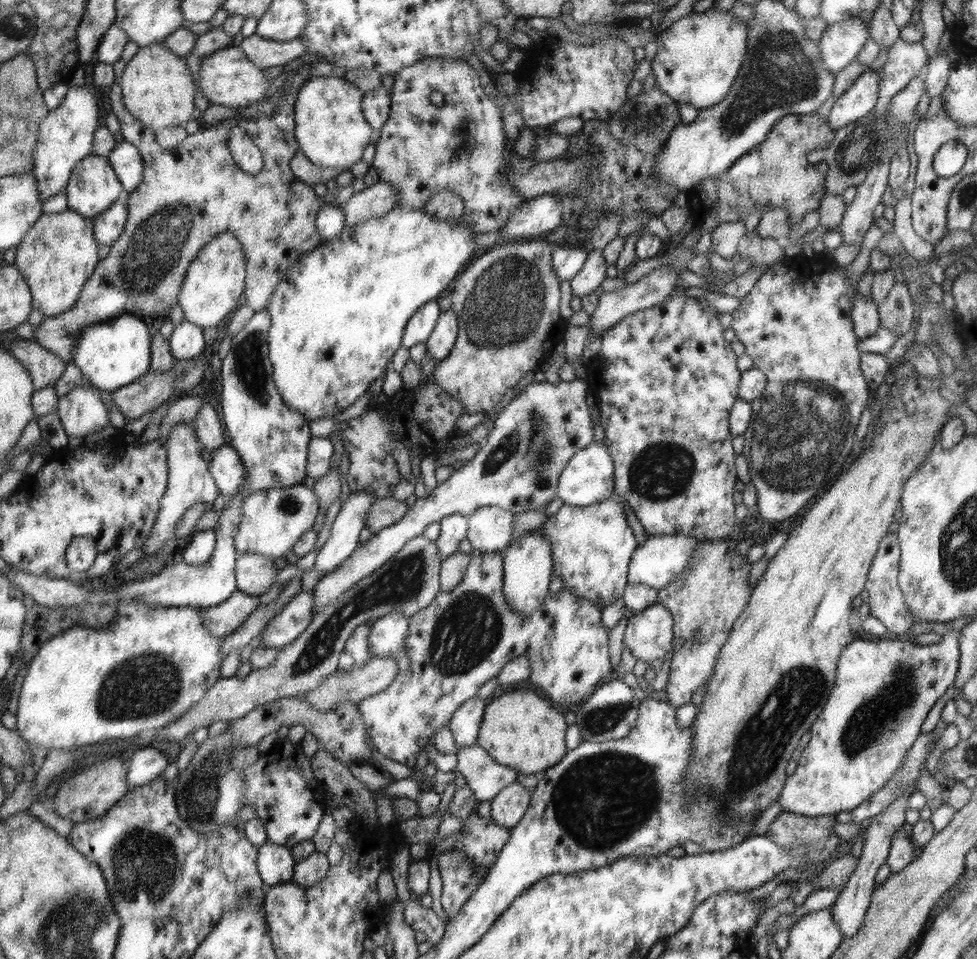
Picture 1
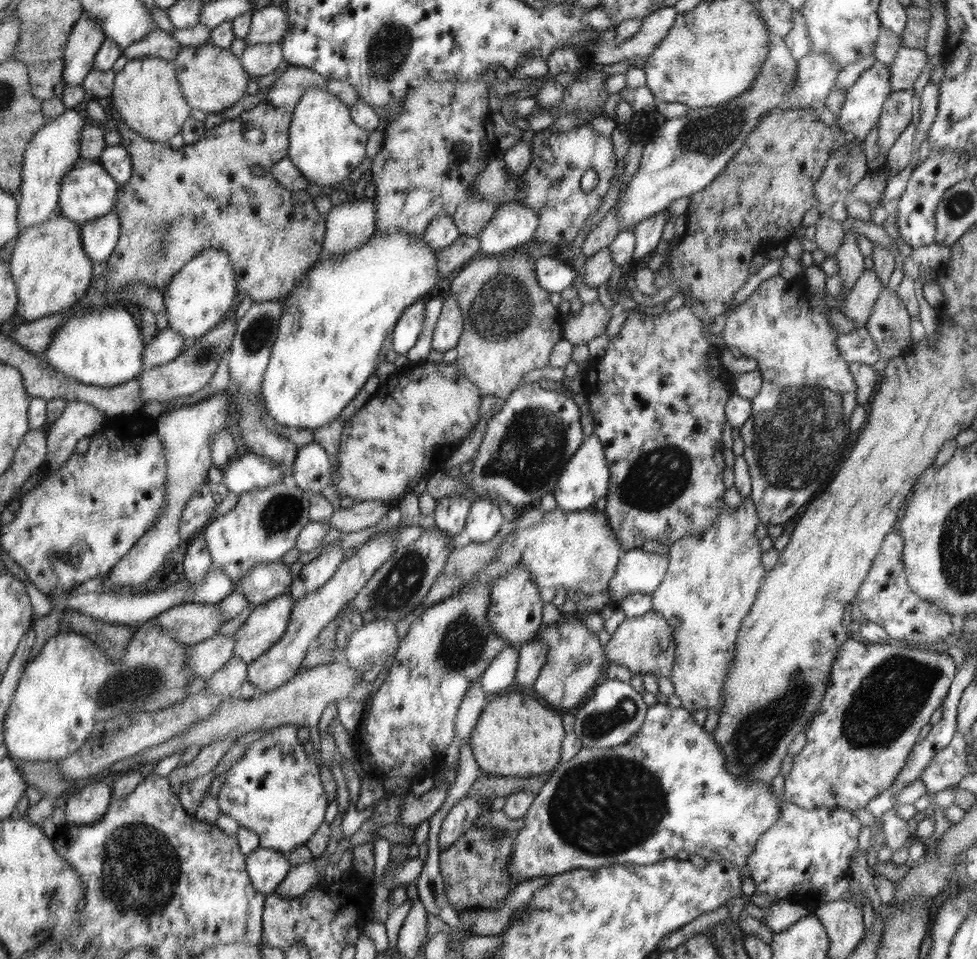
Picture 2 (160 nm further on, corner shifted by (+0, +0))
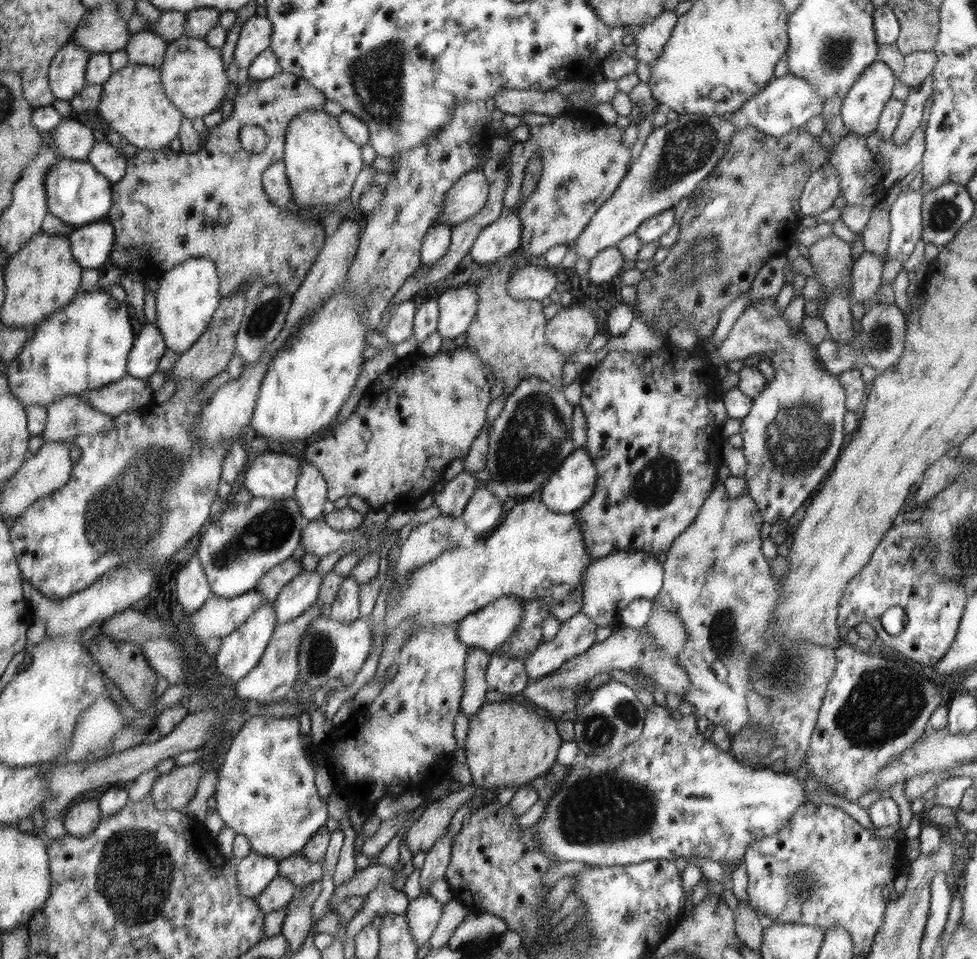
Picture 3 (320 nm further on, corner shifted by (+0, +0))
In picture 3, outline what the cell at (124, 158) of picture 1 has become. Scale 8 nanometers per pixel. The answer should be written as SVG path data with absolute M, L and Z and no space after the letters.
M107 139L94 144L87 160L113 184L124 178L127 158Z

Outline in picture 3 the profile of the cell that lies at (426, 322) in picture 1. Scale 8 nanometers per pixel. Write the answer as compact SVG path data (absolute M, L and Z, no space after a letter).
M407 300L394 305L389 310L389 319L385 320L387 323L381 332L388 342L396 346L413 335L413 318L416 309L414 300Z

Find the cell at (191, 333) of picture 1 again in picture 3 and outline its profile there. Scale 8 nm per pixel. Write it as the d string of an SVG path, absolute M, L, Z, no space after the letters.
M153 323L144 324L130 352L127 374L140 379L152 376L166 350L159 328Z

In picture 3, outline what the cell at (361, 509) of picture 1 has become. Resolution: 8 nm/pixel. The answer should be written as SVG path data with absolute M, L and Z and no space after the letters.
M318 568L312 572L302 570L289 582L273 602L278 615L278 626L289 620L296 620L305 612L312 610L318 600L322 580L326 574L320 573Z

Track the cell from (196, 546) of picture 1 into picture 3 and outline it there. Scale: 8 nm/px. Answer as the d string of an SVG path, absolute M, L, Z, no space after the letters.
M194 552L189 564L178 572L176 600L181 604L184 614L191 615L210 595L212 595L211 586L208 584L198 554Z

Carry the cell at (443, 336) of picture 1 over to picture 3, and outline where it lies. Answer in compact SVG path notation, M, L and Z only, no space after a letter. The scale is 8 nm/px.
M472 285L464 286L444 292L437 303L440 306L437 332L442 338L455 339L474 322L479 310L479 293Z

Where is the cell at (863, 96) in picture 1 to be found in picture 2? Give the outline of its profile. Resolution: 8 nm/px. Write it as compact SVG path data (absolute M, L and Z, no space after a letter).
M876 61L860 74L858 82L847 89L838 126L850 137L864 140L877 126L881 108L892 92L889 68Z

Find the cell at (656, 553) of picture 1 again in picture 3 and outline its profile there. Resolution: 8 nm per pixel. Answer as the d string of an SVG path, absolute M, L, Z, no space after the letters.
M616 552L602 559L596 559L588 568L583 584L583 608L585 614L600 628L617 625L617 613L633 600L655 600L663 585L664 568L657 556L637 552Z

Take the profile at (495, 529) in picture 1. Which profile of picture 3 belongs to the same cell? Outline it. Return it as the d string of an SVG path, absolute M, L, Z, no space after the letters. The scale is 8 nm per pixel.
M478 486L460 517L467 528L483 537L494 531L501 523L504 512L502 508L503 504L500 504L500 499L493 492L486 486Z

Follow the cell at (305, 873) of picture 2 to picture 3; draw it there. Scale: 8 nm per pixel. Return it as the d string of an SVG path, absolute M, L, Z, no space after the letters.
M277 876L258 894L256 901L259 902L260 909L263 910L264 914L272 913L285 909L289 902L295 898L299 890L287 878Z

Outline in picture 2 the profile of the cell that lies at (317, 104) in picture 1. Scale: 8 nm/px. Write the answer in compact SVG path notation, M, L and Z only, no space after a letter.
M312 88L302 95L293 110L288 136L287 156L302 176L306 177L314 192L336 189L366 158L367 129L355 124L351 107L326 89Z

